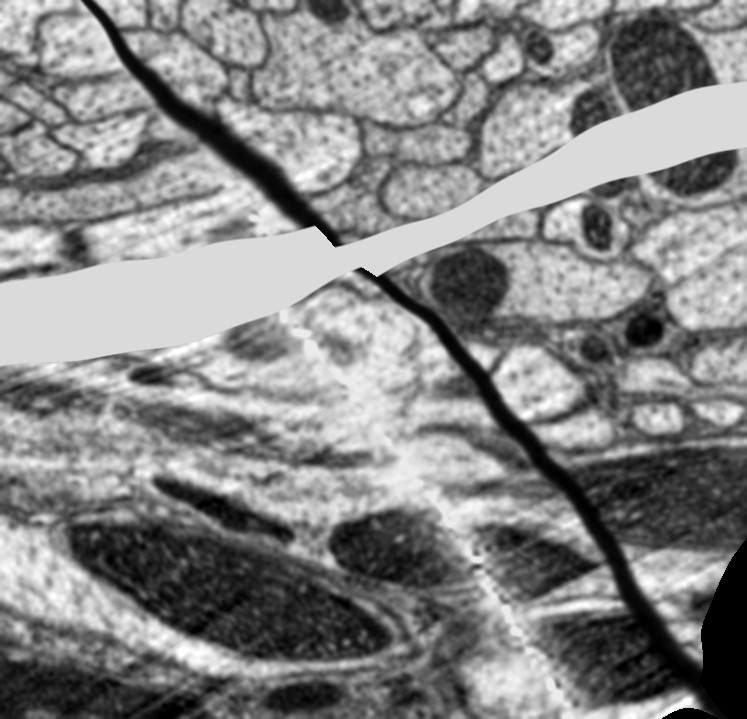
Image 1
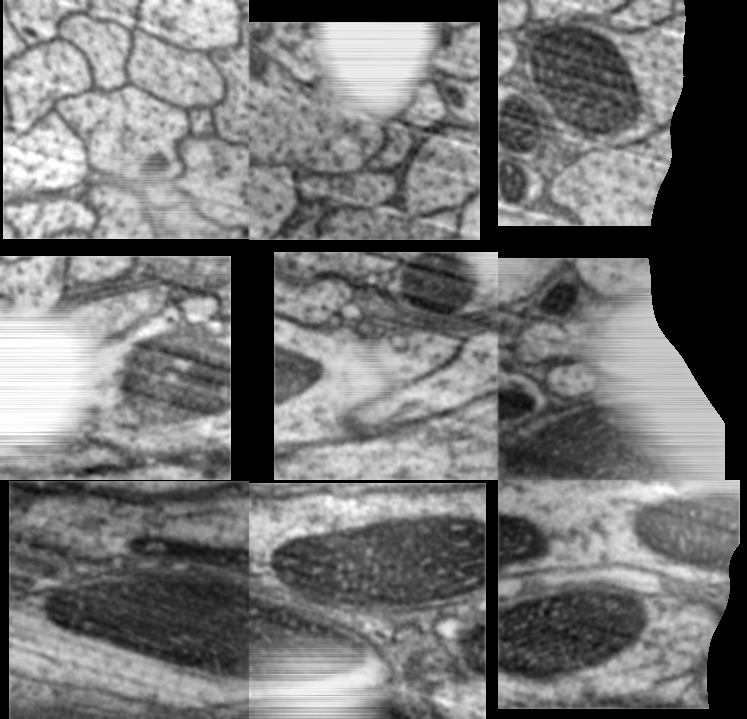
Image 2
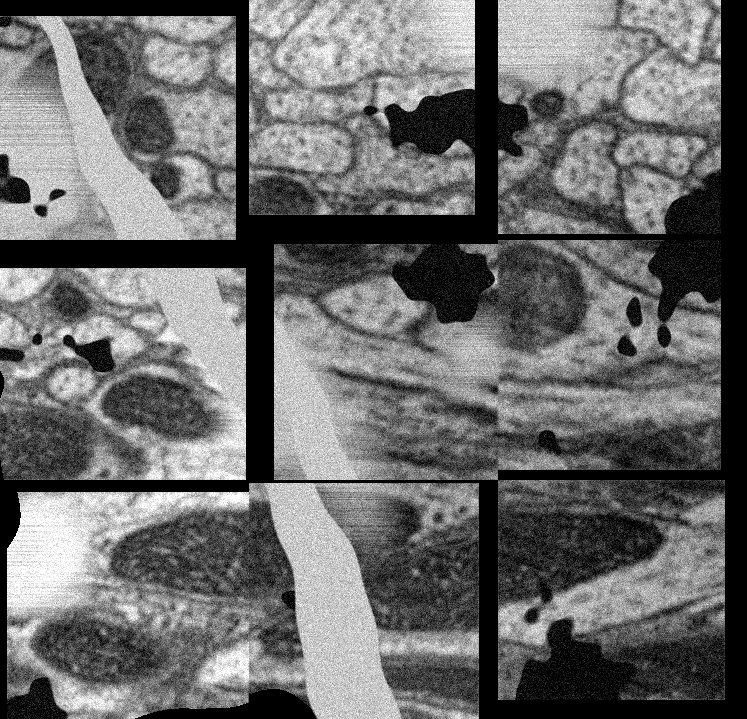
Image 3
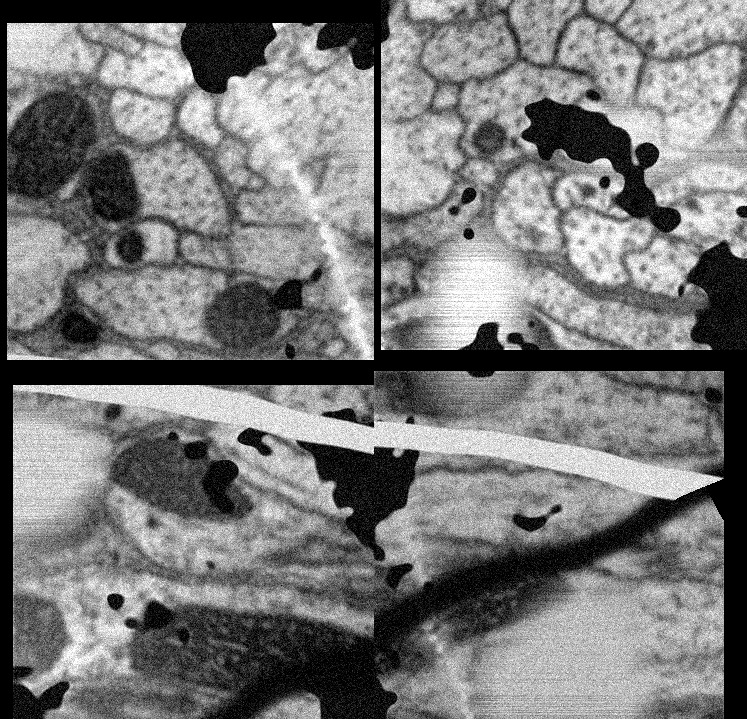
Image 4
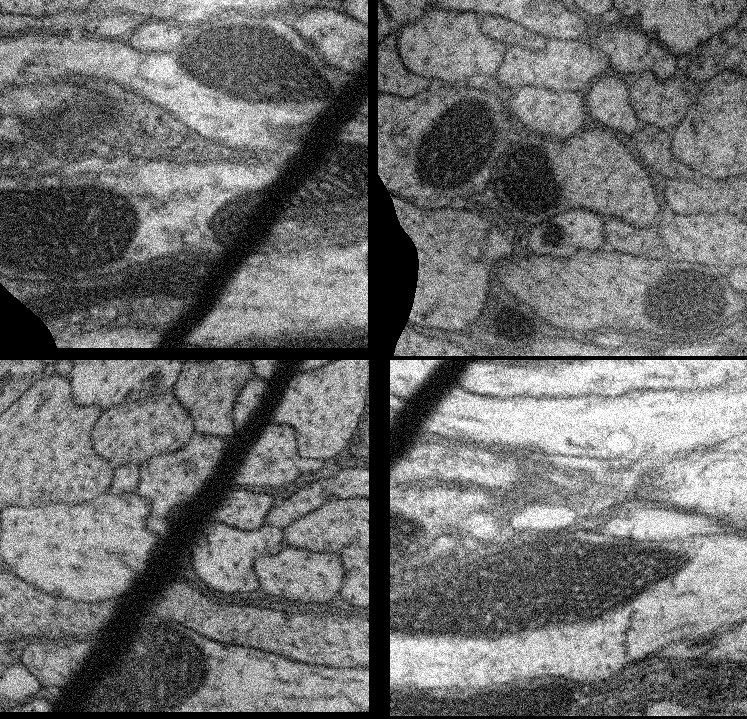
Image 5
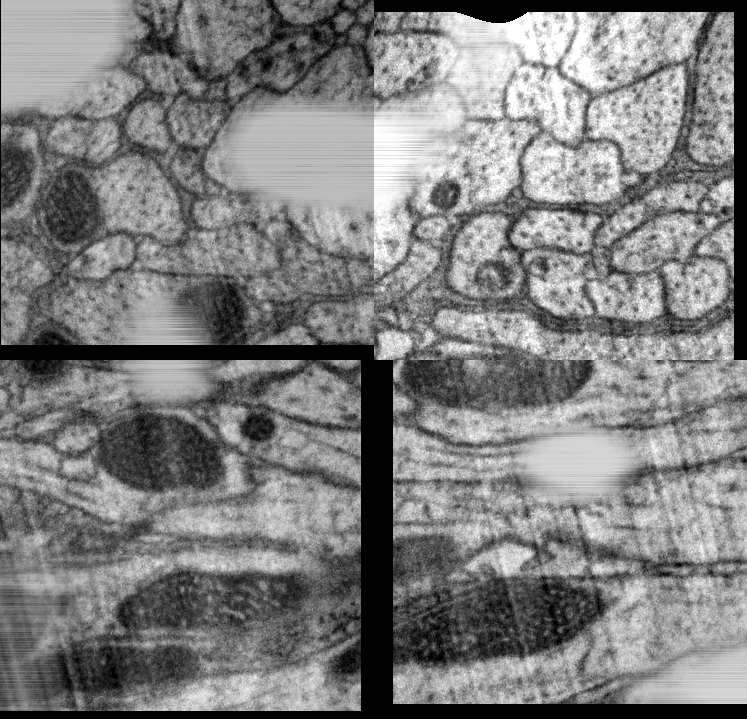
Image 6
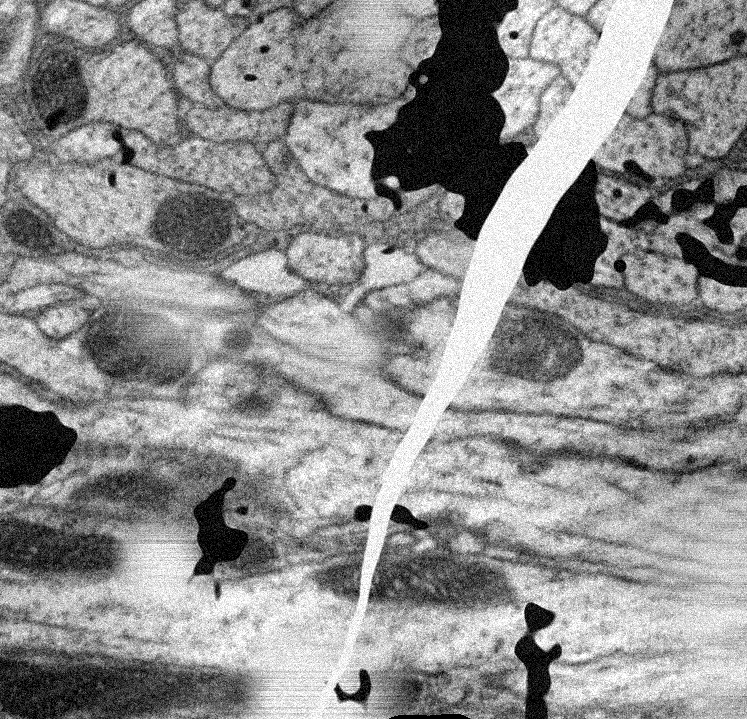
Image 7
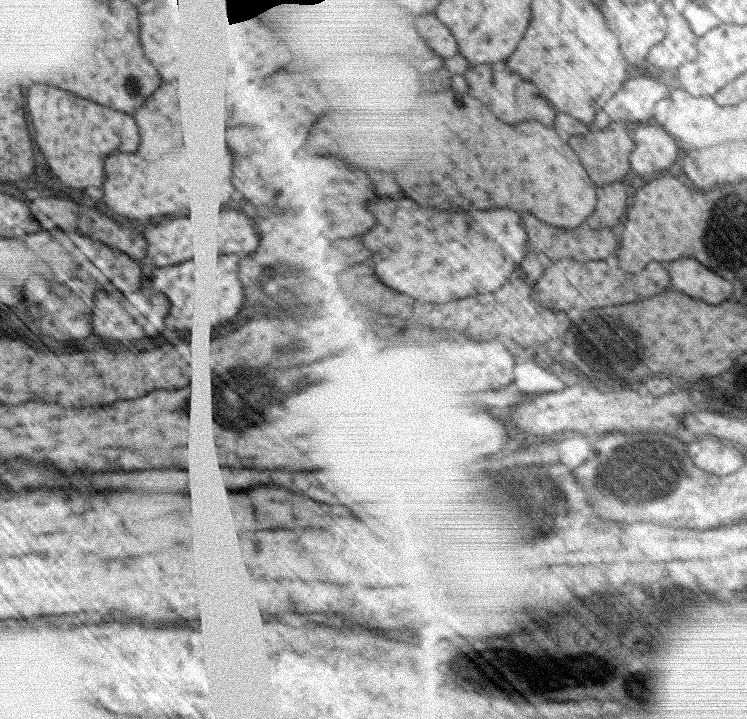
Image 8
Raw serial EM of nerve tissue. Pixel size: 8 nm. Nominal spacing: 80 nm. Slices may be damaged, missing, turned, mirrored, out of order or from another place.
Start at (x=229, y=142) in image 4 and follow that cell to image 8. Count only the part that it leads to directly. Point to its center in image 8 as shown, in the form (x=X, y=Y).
(x=612, y=203)

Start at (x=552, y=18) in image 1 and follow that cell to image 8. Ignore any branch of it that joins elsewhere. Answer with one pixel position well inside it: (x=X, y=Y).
(x=698, y=121)

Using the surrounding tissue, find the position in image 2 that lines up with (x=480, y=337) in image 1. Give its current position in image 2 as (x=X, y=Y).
(x=449, y=329)

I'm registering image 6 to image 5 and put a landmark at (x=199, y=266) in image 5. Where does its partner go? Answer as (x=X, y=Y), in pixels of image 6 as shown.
(x=107, y=656)

